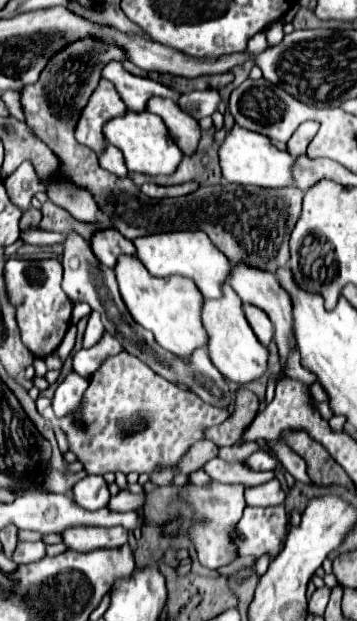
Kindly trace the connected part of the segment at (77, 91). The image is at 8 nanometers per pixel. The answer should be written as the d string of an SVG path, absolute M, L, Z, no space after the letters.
M84 37L84 41L74 41L72 45L66 45L62 49L64 53L56 53L48 65L42 69L40 79L36 85L24 85L20 91L20 103L26 115L26 123L34 129L34 133L62 159L62 175L76 185L82 185L90 189L102 209L104 215L110 217L114 227L130 241L136 237L146 237L146 235L156 235L156 233L168 233L168 231L206 231L206 235L212 239L212 243L230 259L230 263L246 263L248 267L260 269L260 271L270 271L276 273L276 269L284 267L290 259L288 255L288 239L290 233L300 217L302 209L302 197L304 193L298 187L286 187L286 189L260 189L260 187L250 187L250 185L210 185L210 187L198 187L194 193L186 197L176 197L176 199L150 199L136 185L132 179L118 179L106 169L100 169L98 165L98 155L92 153L92 149L80 145L74 137L76 131L76 121L80 119L80 113L84 105L88 103L88 97L94 93L98 81L100 81L100 71L108 61L124 61L124 49L120 45L112 45L112 41L96 41L96 37Z

